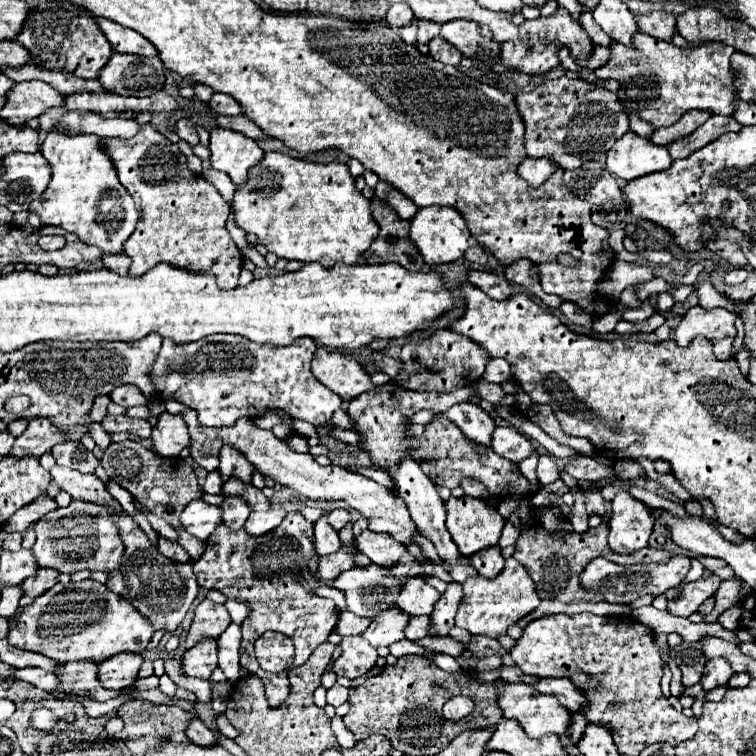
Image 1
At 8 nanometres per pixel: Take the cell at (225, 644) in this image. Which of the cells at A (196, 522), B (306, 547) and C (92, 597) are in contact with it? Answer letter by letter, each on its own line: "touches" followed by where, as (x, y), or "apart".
A: apart
B: touches (239, 647)
C: apart

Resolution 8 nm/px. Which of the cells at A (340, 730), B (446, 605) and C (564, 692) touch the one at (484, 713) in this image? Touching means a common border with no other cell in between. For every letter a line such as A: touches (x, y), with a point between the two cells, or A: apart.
A: touches (348, 729)
B: apart
C: apart

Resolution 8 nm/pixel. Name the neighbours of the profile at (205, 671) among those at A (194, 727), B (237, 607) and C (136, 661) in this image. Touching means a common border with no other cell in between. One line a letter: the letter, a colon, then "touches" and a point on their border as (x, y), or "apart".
A: apart
B: apart
C: apart

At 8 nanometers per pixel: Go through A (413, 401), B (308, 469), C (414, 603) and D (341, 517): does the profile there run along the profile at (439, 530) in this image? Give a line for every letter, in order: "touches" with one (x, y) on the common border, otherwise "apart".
A: touches (398, 462)
B: touches (408, 510)
C: apart
D: apart

